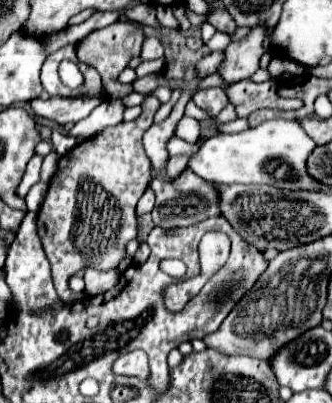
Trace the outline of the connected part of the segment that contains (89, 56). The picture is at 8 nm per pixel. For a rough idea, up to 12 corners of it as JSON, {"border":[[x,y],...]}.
{"border":[[127,21],[91,31],[77,43],[81,63],[95,67],[111,99],[131,85],[117,75],[139,57],[143,27]]}

